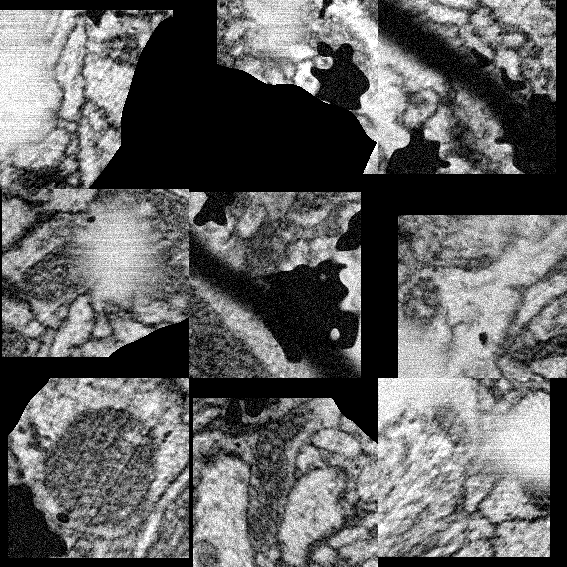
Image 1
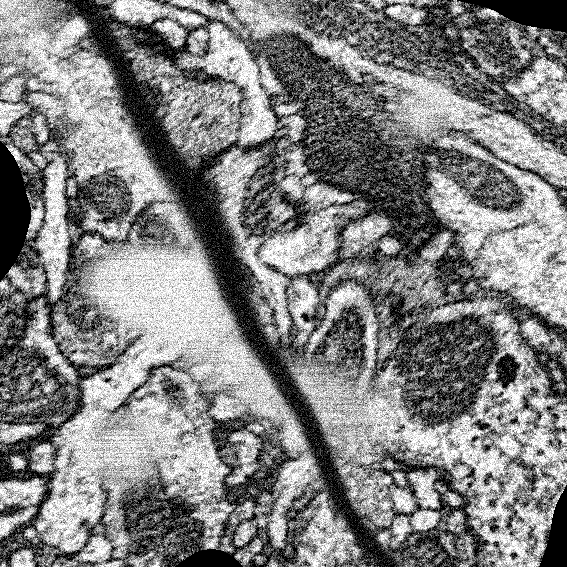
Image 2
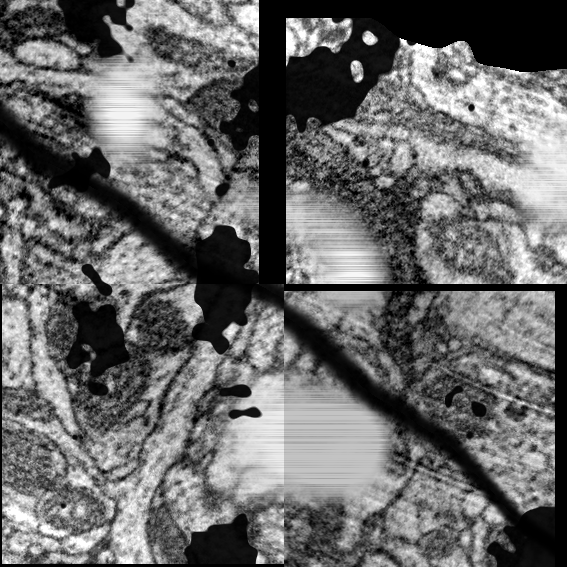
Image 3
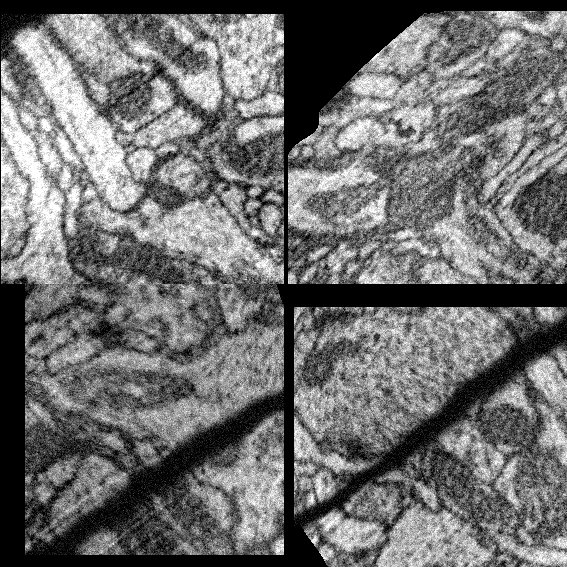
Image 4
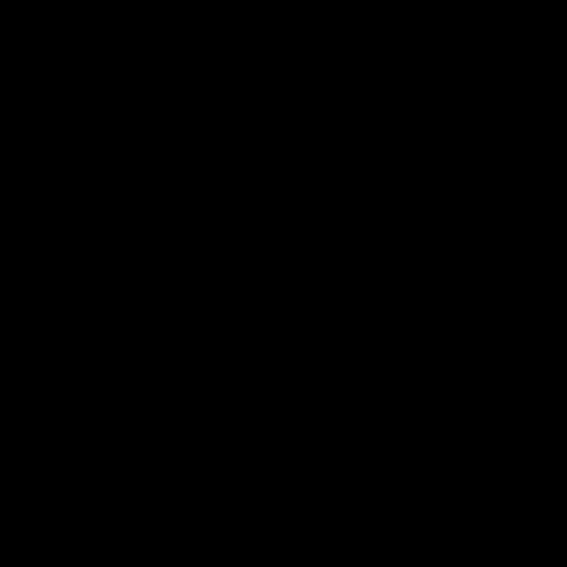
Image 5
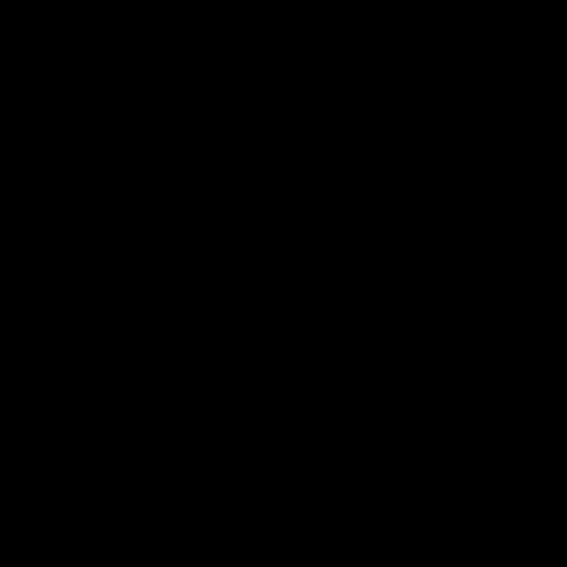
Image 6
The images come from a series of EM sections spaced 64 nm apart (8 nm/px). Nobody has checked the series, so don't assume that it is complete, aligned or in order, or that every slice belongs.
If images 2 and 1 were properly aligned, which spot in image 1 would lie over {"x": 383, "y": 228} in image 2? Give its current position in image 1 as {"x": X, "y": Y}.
{"x": 278, "y": 241}

